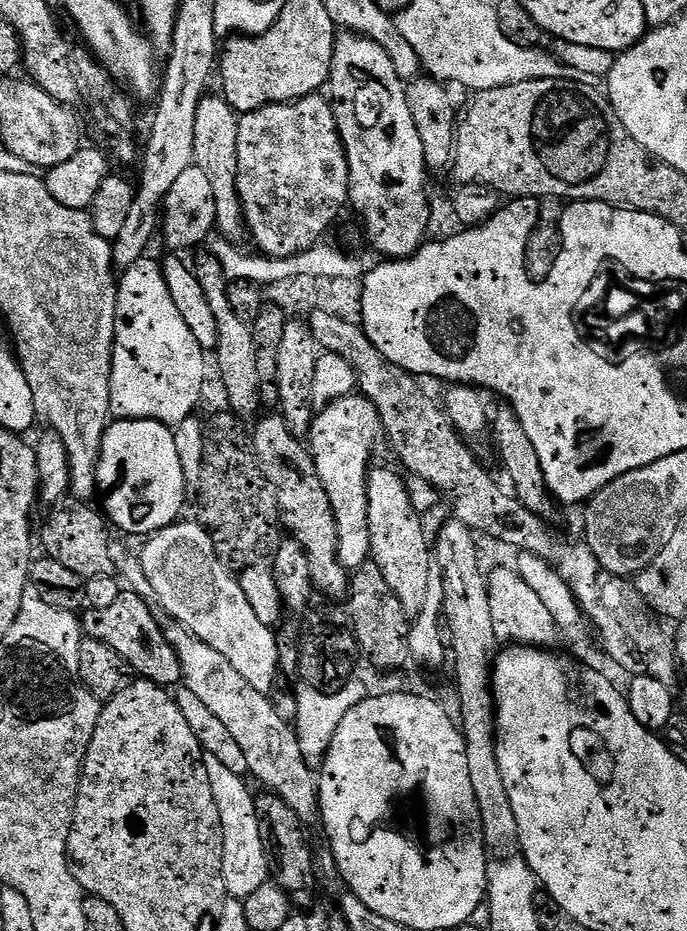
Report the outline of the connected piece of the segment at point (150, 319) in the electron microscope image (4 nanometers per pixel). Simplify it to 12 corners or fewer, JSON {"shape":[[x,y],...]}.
{"shape":[[161,261],[119,277],[110,406],[181,424],[204,356]]}

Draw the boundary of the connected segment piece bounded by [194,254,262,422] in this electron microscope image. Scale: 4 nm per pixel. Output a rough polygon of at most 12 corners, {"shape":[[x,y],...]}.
{"shape":[[215,256],[194,260],[218,322],[214,349],[227,407],[262,408],[252,326],[238,318]]}

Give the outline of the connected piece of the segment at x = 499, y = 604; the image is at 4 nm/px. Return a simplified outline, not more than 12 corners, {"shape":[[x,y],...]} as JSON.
{"shape":[[515,567],[487,577],[497,641],[545,650],[562,629]]}

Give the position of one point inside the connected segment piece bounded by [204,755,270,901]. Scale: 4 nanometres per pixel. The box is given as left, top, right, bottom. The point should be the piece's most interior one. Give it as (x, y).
(246, 863)

